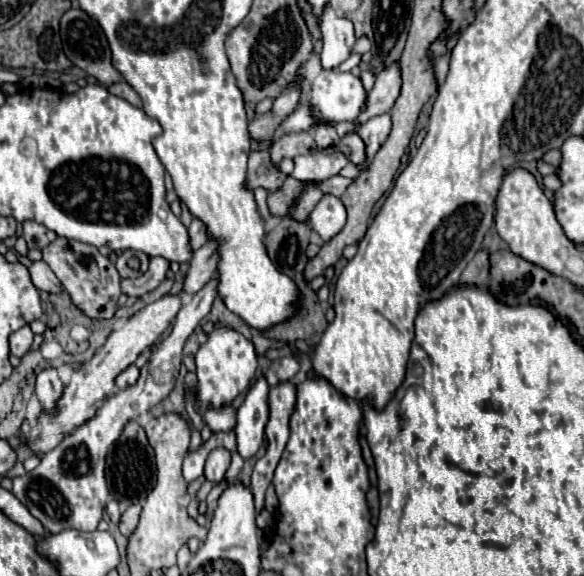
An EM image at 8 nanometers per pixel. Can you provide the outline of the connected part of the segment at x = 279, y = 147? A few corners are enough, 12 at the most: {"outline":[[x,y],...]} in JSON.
{"outline":[[308,132],[286,134],[274,142],[270,160],[312,154],[316,142]]}

